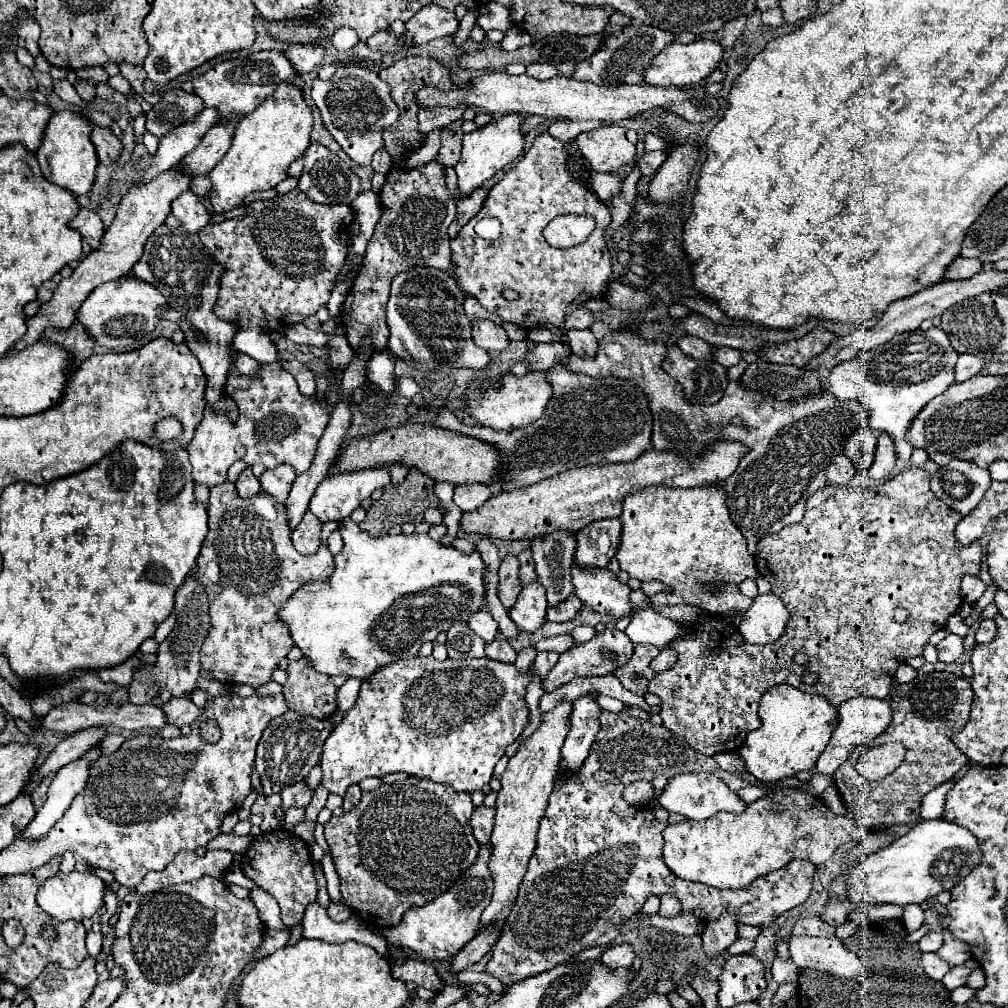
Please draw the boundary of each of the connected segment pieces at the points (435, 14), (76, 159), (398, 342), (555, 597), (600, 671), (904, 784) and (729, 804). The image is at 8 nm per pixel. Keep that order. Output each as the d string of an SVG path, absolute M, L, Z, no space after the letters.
M439 5L423 7L413 19L405 23L407 33L403 37L403 45L423 45L431 39L449 37L459 29L459 21L455 19L453 11L447 11Z
M55 111L43 133L41 147L35 153L43 177L49 183L55 183L55 185L71 191L73 195L89 193L93 179L95 179L97 163L99 163L99 159L95 155L95 147L89 139L89 129L91 129L91 123L85 115L73 113L73 111Z
M415 267L399 273L391 285L391 297L387 303L391 353L423 373L449 375L451 369L485 371L491 357L473 343L471 323L463 311L463 301L463 291L447 271Z
M555 531L555 535L545 535L543 539L533 539L531 551L533 551L533 561L535 561L537 581L547 589L547 603L551 607L555 607L573 593L569 573L571 573L571 563L573 563L573 555L575 555L575 537L569 537L565 531Z
M605 629L599 631L591 641L583 643L583 645L575 645L569 651L561 653L557 665L553 667L553 671L543 679L543 689L545 693L551 693L555 689L559 689L561 685L569 683L575 677L595 677L595 675L611 675L615 673L615 669L619 669L621 665L625 665L633 655L633 643L629 641L629 637L617 629Z
M927 673L919 675L911 683L899 685L891 697L893 721L891 727L879 737L879 745L889 741L903 743L907 747L905 761L885 779L867 781L859 775L859 771L855 771L855 763L865 749L855 749L833 775L833 783L839 789L849 815L869 831L921 821L923 795L949 781L967 763L967 757L951 743L949 737L955 725L963 727L963 723L967 723L971 703L971 683L965 677L955 677L953 673Z
M685 773L675 775L667 781L665 789L657 795L657 801L661 807L665 807L671 813L681 813L687 819L709 819L717 811L729 811L729 813L743 813L745 803L739 799L737 793L731 793L729 787L715 777L713 773Z

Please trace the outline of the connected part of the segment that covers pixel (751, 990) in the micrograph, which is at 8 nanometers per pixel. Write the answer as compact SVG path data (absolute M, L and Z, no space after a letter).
M733 955L727 959L721 975L719 975L719 1003L723 1007L733 1007L735 1003L745 1003L751 999L759 999L765 991L765 967L763 963L749 955Z

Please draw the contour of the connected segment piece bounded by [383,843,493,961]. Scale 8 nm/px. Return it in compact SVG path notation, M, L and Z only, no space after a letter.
M491 843L481 845L481 851L475 863L463 873L463 877L443 895L433 899L423 907L413 907L407 911L397 927L385 929L383 937L391 947L409 947L423 959L439 961L453 957L463 945L467 945L479 929L481 913L491 903L493 895L493 875L489 871L489 857L491 857Z

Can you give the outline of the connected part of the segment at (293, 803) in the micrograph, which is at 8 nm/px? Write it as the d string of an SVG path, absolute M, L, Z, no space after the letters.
M295 783L287 789L283 789L281 797L283 797L283 807L285 809L289 809L289 807L307 807L311 803L313 789L309 789L305 783Z

